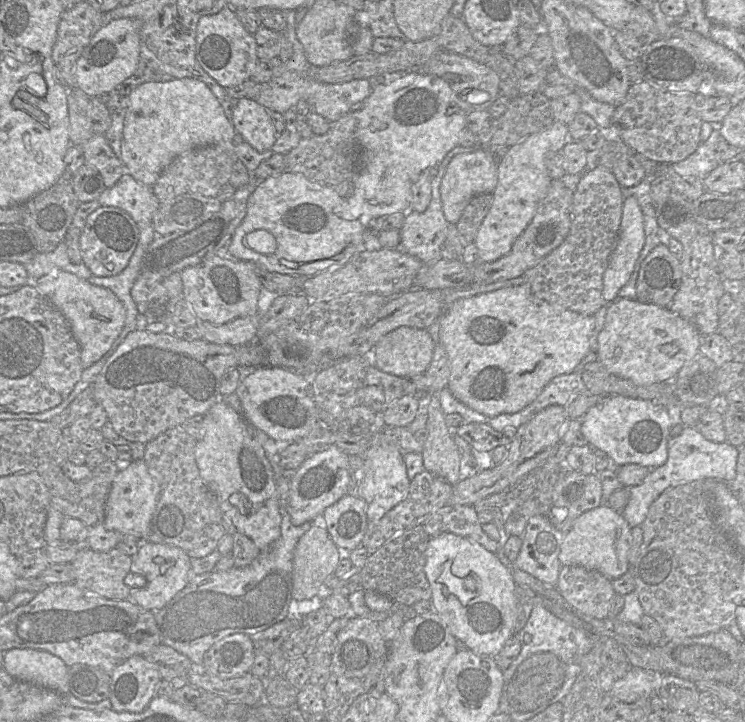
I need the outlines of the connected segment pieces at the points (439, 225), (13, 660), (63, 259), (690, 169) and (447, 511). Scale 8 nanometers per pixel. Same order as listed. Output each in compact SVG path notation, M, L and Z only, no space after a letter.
M478 144L472 147L463 147L457 145L450 150L444 157L443 161L438 166L438 173L431 180L431 201L424 212L417 212L416 210L410 210L405 215L403 226L399 230L400 232L400 244L399 249L405 253L416 257L423 264L433 264L442 259L440 249L441 245L446 240L447 226L449 222L446 220L441 202L440 186L442 178L446 172L447 166L451 159L461 153L471 153L480 148Z
M10 649L4 652L3 669L13 678L56 691L69 693L69 667L57 656L36 649Z
M62 241L53 251L38 253L31 261L24 265L29 280L56 272L70 272L79 278L88 280L92 273L83 262L73 263L67 254L67 245Z
M714 122L713 130L706 141L700 143L697 149L686 159L670 164L680 175L696 176L703 180L721 163L716 154L716 145L721 138L722 122Z
M445 505L423 527L431 538L450 532L476 541L495 555L502 549L497 541L483 531L478 514L471 505Z

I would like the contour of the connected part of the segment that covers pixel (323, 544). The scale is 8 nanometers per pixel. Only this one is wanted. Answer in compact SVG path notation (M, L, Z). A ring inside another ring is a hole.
M314 522L314 525L299 539L295 547L292 599L302 601L317 597L321 585L328 576L334 574L343 555L344 553L330 538L325 526L321 522Z

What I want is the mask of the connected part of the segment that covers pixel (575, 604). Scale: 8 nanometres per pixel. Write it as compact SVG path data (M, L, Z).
M562 566L556 588L577 612L596 619L609 616L610 604L616 594L612 580L598 571L581 566Z

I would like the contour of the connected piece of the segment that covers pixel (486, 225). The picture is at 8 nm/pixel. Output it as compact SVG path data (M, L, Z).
M555 121L546 130L534 133L509 147L508 152L498 163L498 183L492 192L493 201L474 241L480 261L494 262L511 251L516 239L532 221L539 203L550 188L553 179L546 167L547 155L561 152L569 141L568 124Z

